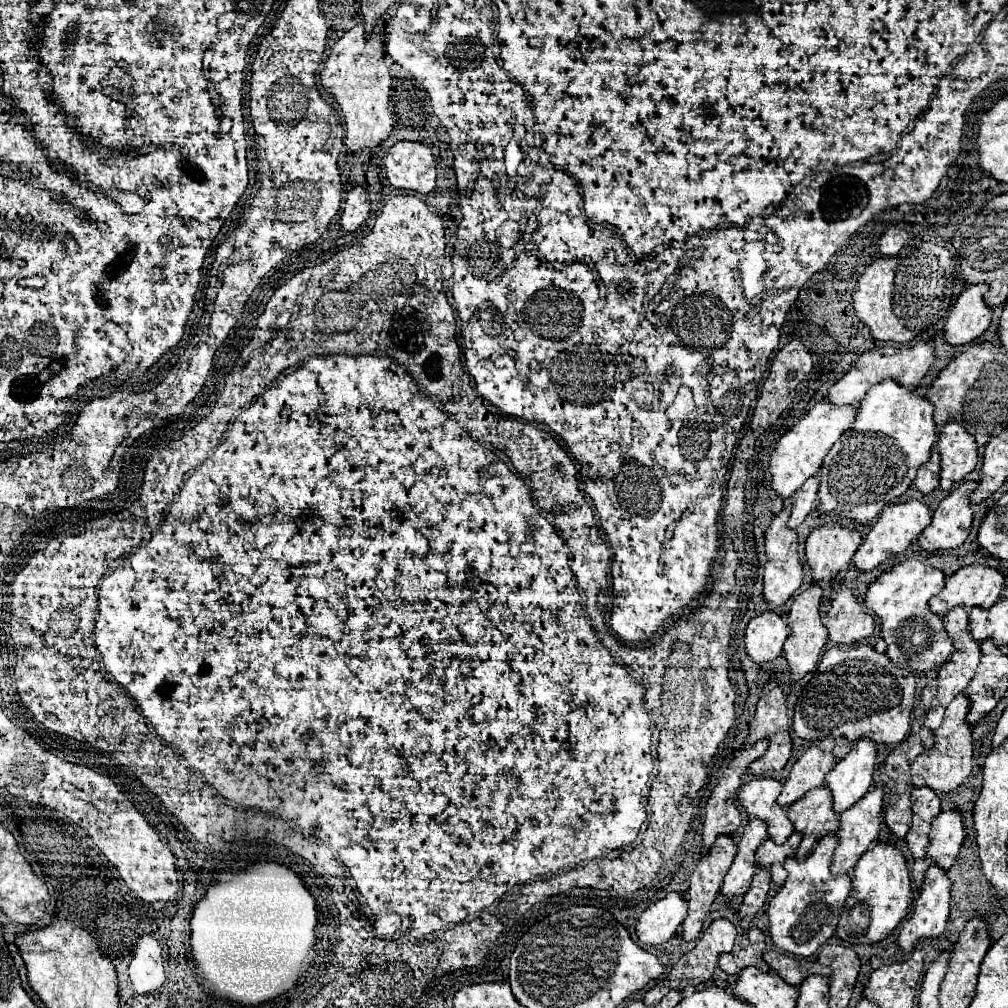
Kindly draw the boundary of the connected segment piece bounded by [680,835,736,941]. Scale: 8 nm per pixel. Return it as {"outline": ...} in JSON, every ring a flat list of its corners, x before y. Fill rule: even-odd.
{"outline":[[720,835,720,837,716,839,716,843,712,845,712,849,710,849,706,855,702,855,702,859,698,861,696,871,692,873,692,879,690,879,690,889,688,889,688,893,684,895,684,899,688,901,688,917,684,919,682,931,680,931,680,937,682,937,684,941,694,941,694,939,698,939,700,929,702,929,702,923,704,923,708,911,710,911,712,901,716,899,716,895,718,895,718,891,720,891,720,887,722,887,722,879,724,879,724,875,728,873,732,861,734,861,734,855,736,855,736,845,734,845,732,837]]}

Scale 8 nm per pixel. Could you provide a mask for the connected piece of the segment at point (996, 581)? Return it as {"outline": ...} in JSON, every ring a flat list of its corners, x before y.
{"outline":[[968,565,968,567,962,567,960,571,956,571,954,575,950,575,946,579,944,589,928,601,928,609,934,611,934,615,938,615,938,617,944,617,950,609,954,609,958,605,990,609,998,601,998,597,1000,597,1002,581,1004,581,1002,573,996,571,996,569,992,569,992,567,986,567,986,565]]}

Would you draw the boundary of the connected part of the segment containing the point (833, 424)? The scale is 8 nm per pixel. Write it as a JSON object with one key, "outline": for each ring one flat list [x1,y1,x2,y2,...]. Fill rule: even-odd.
{"outline":[[826,399,818,401,804,417,802,421,798,421,788,433,784,433,770,459,768,459,768,469,770,469,770,475,772,475,772,481,770,481,770,487,782,497,790,497,796,489,802,487,802,483,806,479,810,479,812,475,818,473,820,465,822,465,822,459,826,457,826,453,830,451,830,447,840,439,840,435,854,423,856,419,856,411,858,411,858,405,846,405,846,407,836,407,832,403,828,403]]}

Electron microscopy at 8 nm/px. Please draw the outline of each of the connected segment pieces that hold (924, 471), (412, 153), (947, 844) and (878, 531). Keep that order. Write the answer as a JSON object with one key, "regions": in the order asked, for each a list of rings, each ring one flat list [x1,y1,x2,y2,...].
{"regions":[[[934,447,930,461,918,469,914,487,922,493,930,493,938,487,938,479,940,479,940,455,938,455,938,449]],[[400,141,390,147,386,161,386,177,392,187,428,195,436,187,436,167,429,147,422,143]],[[942,811,932,821,926,857,914,861,912,865,912,879,916,887,920,887,920,883,924,881,924,875,930,865,940,865,944,871,948,871,956,861,962,841,964,841,964,815,960,811]],[[910,499,906,503,898,503,898,505,888,505,884,507,882,515,872,523,870,533,864,537,860,549,854,555,854,565,858,571,872,571,874,567,878,567,882,561,886,561,892,555,898,555,902,551,906,551,906,547,930,525,930,509,916,501]]]}

